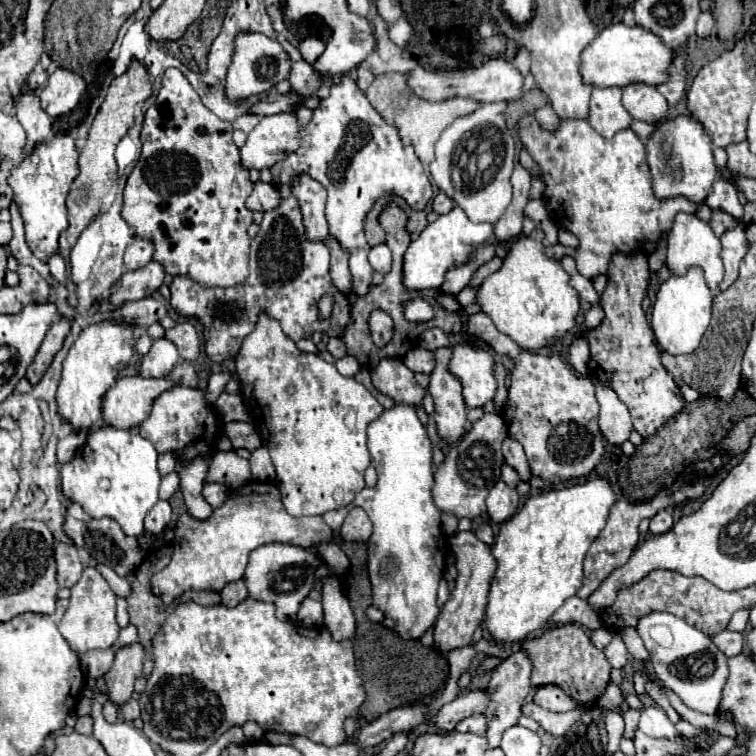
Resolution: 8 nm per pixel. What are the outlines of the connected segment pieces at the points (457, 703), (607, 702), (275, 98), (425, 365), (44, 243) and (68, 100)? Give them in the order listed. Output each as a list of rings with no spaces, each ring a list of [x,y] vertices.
[[[482,688],[480,690],[468,690],[468,692],[460,694],[456,700],[444,704],[438,710],[434,722],[440,730],[452,732],[460,720],[464,720],[476,712],[484,712],[486,706],[488,706],[488,690],[482,690]]]
[[[608,684],[608,688],[604,690],[604,694],[598,698],[598,706],[602,710],[618,710],[620,704],[622,704],[622,700],[624,698],[622,698],[620,688],[614,686],[614,684]]]
[[[272,90],[266,98],[258,100],[256,104],[250,106],[250,114],[258,114],[258,116],[266,116],[266,114],[278,114],[278,112],[286,112],[296,104],[298,96],[294,96],[292,92],[282,96],[276,90]]]
[[[412,348],[402,362],[412,370],[412,372],[422,372],[422,374],[430,374],[436,366],[434,360],[434,352],[432,350],[424,350],[424,348]]]
[[[66,134],[54,136],[50,144],[38,144],[34,152],[24,158],[24,162],[12,170],[10,186],[14,190],[14,202],[20,208],[24,228],[26,228],[26,244],[36,258],[48,262],[52,254],[58,252],[58,236],[68,228],[68,212],[66,212],[66,196],[72,180],[78,174],[78,152],[74,146],[74,138]]]
[[[56,68],[48,78],[48,84],[40,90],[40,104],[48,110],[48,116],[68,114],[80,102],[84,88],[84,78],[70,70]]]

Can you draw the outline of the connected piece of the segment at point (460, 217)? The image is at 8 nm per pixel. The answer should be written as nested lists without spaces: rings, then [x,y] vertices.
[[[454,206],[448,214],[438,216],[436,222],[428,224],[418,238],[414,238],[404,254],[404,286],[406,290],[428,290],[428,288],[440,288],[444,274],[450,266],[466,262],[468,256],[486,242],[486,238],[492,234],[492,224],[474,224],[468,220],[464,210],[460,206]]]

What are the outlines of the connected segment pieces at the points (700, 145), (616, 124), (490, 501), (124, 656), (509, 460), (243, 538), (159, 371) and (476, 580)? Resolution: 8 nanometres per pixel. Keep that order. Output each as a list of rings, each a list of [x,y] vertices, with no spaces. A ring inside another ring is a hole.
[[[678,116],[662,122],[646,142],[652,190],[658,200],[684,196],[690,202],[702,204],[716,178],[716,164],[712,156],[712,138],[704,126],[692,116]]]
[[[594,88],[590,96],[588,124],[604,138],[612,138],[618,130],[630,126],[632,116],[622,106],[620,88]]]
[[[502,480],[490,490],[488,498],[486,498],[486,508],[488,508],[488,516],[492,522],[506,522],[518,508],[520,496],[514,488],[508,488]]]
[[[140,644],[124,646],[116,652],[112,668],[106,672],[104,680],[108,686],[108,700],[116,706],[124,706],[134,694],[134,680],[142,674],[144,648]]]
[[[506,438],[506,440],[502,442],[502,454],[504,454],[506,464],[510,464],[510,466],[518,472],[520,480],[528,482],[528,480],[532,478],[530,466],[528,466],[528,460],[526,460],[526,454],[524,454],[520,442],[516,442],[516,440],[512,440],[512,438]]]
[[[252,482],[240,490],[234,490],[228,500],[214,510],[214,514],[208,520],[194,520],[192,516],[184,514],[178,518],[176,522],[176,538],[174,538],[174,556],[170,560],[170,564],[160,570],[158,574],[154,574],[150,578],[150,590],[152,594],[160,596],[162,604],[168,606],[174,598],[178,598],[180,594],[188,592],[188,590],[214,590],[220,592],[228,582],[236,582],[242,578],[244,568],[248,564],[248,554],[252,550],[256,550],[258,546],[264,544],[292,544],[292,546],[318,546],[318,544],[326,544],[332,540],[332,530],[324,524],[324,520],[320,516],[308,516],[308,518],[294,518],[290,516],[282,502],[280,502],[280,492],[276,486],[270,484],[262,484],[262,482]]]
[[[158,338],[152,342],[152,348],[146,356],[138,360],[138,376],[142,378],[164,378],[172,372],[176,362],[180,360],[178,350],[166,338]]]
[[[456,532],[450,538],[450,548],[458,556],[456,568],[458,568],[458,578],[456,578],[456,588],[450,592],[446,604],[442,606],[442,612],[434,624],[434,646],[442,652],[448,654],[450,650],[468,646],[472,640],[474,630],[484,618],[486,602],[488,602],[488,588],[492,582],[492,576],[496,572],[496,560],[490,552],[490,546],[480,542],[474,532]]]

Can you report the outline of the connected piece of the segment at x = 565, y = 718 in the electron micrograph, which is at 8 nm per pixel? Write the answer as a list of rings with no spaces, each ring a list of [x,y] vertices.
[[[526,702],[526,704],[522,706],[522,714],[534,718],[546,732],[550,732],[550,734],[554,734],[554,736],[564,736],[564,734],[580,720],[580,716],[584,714],[584,708],[576,706],[576,708],[570,710],[570,712],[554,714],[554,712],[548,712],[548,710],[540,708],[540,706],[534,704],[534,702]]]

